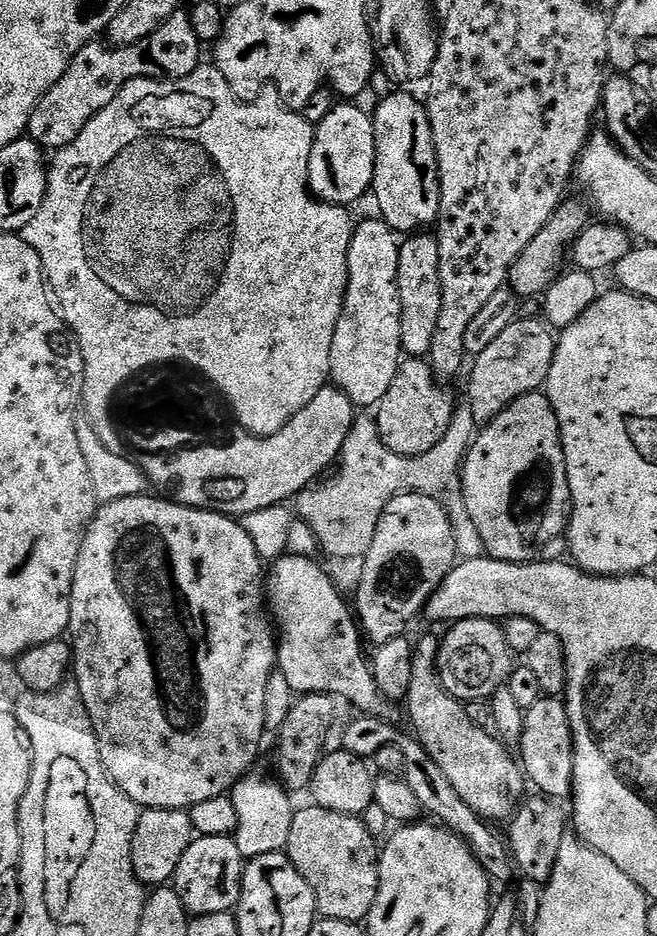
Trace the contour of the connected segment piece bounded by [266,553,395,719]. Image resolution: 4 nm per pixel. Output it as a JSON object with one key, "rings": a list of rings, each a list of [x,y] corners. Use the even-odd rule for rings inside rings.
{"rings":[[[285,554],[276,560],[268,574],[267,591],[280,639],[277,645],[278,670],[285,674],[290,688],[297,695],[326,693],[339,699],[346,698],[360,708],[360,712],[387,719],[395,708],[381,695],[373,678],[371,665],[362,652],[362,632],[351,605],[333,582],[332,576],[317,565],[315,559]]]}

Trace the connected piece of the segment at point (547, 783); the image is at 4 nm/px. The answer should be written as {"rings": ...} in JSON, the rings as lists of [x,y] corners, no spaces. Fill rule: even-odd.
{"rings":[[[545,695],[534,702],[534,706],[526,709],[518,756],[527,779],[536,783],[535,791],[539,795],[556,802],[567,801],[571,797],[574,782],[574,738],[568,705],[563,699]]]}

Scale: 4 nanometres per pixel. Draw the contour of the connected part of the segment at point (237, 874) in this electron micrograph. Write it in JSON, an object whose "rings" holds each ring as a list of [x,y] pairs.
{"rings":[[[196,836],[186,854],[182,854],[182,862],[178,862],[174,877],[174,887],[189,913],[192,916],[205,916],[232,912],[242,894],[245,863],[233,837]]]}

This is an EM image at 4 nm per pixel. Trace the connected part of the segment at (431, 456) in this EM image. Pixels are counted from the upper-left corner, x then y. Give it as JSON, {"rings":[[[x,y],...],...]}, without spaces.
{"rings":[[[460,406],[450,430],[446,430],[446,438],[442,438],[434,450],[421,456],[399,456],[379,442],[349,442],[338,457],[340,473],[333,480],[325,479],[300,493],[299,519],[310,526],[321,549],[325,553],[328,551],[332,558],[364,557],[370,550],[370,542],[374,542],[374,530],[378,530],[382,510],[386,510],[389,502],[402,492],[420,492],[423,496],[442,498],[453,521],[463,521],[468,511],[464,505],[462,469],[477,435],[478,425],[471,408]]]}

